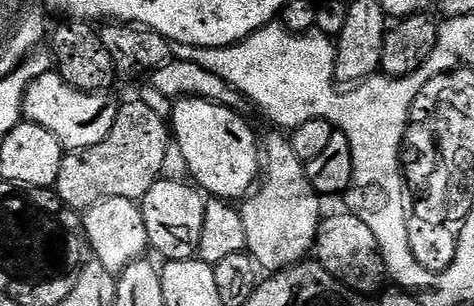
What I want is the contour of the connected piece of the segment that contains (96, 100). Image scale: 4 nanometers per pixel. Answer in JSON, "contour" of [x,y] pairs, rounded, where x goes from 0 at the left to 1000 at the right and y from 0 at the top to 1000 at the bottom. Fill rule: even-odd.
{"contour":[[[95,225],[89,245],[65,265],[61,288],[57,288],[46,330],[44,369],[59,399],[91,408],[91,422],[116,435],[124,474],[135,480],[139,497],[173,493],[192,474],[209,474],[209,461],[217,461],[234,435],[234,408],[243,408],[251,346],[251,324],[245,324],[238,307],[236,294],[169,297],[141,265],[133,265],[133,252],[120,242],[118,229]]]}

